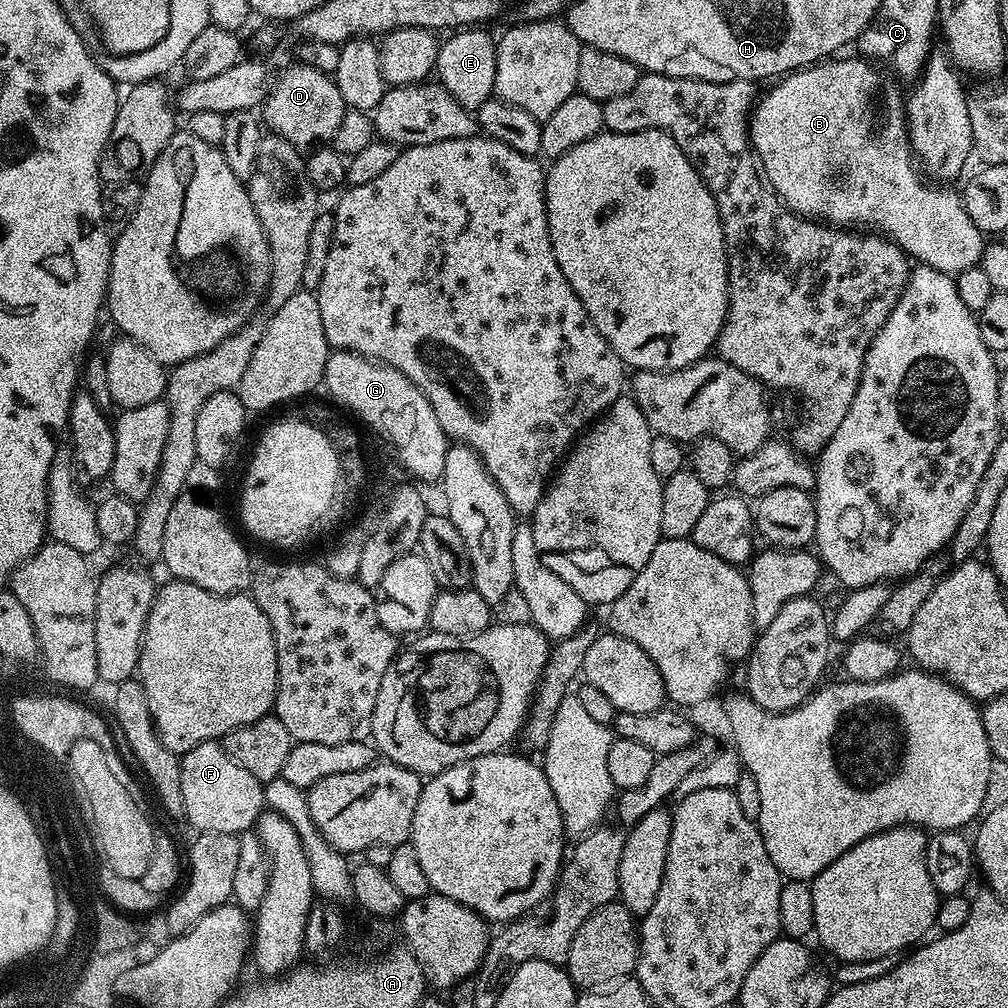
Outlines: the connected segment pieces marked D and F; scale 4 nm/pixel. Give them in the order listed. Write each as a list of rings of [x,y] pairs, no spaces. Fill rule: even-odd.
[[[292,62],[277,76],[275,73],[262,101],[262,120],[269,133],[286,138],[286,142],[304,150],[332,141],[345,110],[342,94],[338,94],[336,81],[329,73]]]
[[[207,740],[179,757],[182,802],[186,820],[200,832],[236,836],[249,831],[265,811],[264,784],[254,774],[242,770],[217,741]]]

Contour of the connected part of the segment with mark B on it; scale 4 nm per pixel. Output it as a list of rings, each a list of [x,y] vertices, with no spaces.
[[[825,58],[789,72],[757,99],[750,113],[748,134],[768,187],[799,216],[845,230],[859,226],[883,234],[913,261],[928,264],[939,272],[955,274],[977,267],[984,257],[985,233],[966,214],[959,191],[951,192],[951,187],[929,182],[914,163],[912,143],[908,140],[906,96],[900,93],[901,85],[887,71],[879,72],[879,67],[867,58],[836,59],[840,58]]]

